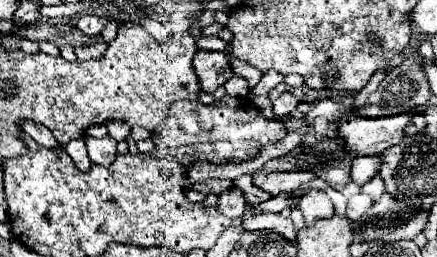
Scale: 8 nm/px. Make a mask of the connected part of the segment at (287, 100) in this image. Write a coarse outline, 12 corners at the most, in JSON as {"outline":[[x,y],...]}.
{"outline":[[281,93],[273,101],[277,117],[291,115],[297,99],[291,93]]}

